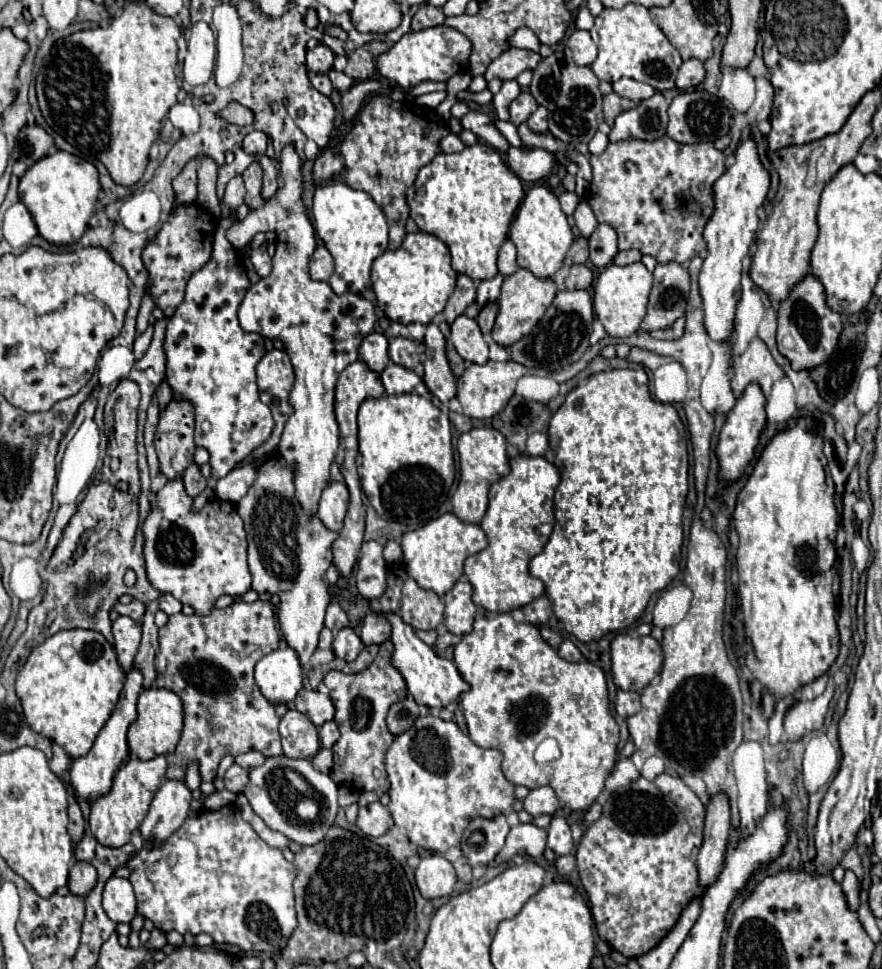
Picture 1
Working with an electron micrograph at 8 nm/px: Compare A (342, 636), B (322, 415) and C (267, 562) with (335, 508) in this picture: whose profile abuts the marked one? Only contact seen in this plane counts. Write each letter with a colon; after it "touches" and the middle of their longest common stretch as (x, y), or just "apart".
A: apart
B: touches (319, 497)
C: touches (324, 524)

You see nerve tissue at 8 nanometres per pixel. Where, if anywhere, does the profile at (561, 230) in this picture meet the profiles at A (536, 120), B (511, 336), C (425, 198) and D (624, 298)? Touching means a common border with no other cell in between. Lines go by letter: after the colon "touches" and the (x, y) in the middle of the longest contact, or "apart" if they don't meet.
A: apart
B: touches (534, 274)
C: touches (515, 213)
D: apart

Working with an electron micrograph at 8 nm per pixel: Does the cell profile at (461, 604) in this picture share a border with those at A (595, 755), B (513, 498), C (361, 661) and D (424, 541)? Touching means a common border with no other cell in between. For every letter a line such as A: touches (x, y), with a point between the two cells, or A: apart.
A: touches (471, 629)
B: touches (472, 590)
C: apart
D: touches (451, 587)

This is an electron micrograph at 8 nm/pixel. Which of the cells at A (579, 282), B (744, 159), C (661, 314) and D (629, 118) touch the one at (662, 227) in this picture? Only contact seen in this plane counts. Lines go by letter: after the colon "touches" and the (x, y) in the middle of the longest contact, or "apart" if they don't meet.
A: apart
B: touches (712, 212)
C: touches (672, 261)
D: touches (637, 139)

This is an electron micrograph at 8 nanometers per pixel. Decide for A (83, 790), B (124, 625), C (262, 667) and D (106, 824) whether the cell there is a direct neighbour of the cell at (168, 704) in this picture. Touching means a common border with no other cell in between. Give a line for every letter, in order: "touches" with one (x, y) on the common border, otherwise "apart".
A: touches (132, 722)
B: apart
C: apart
D: touches (150, 758)

